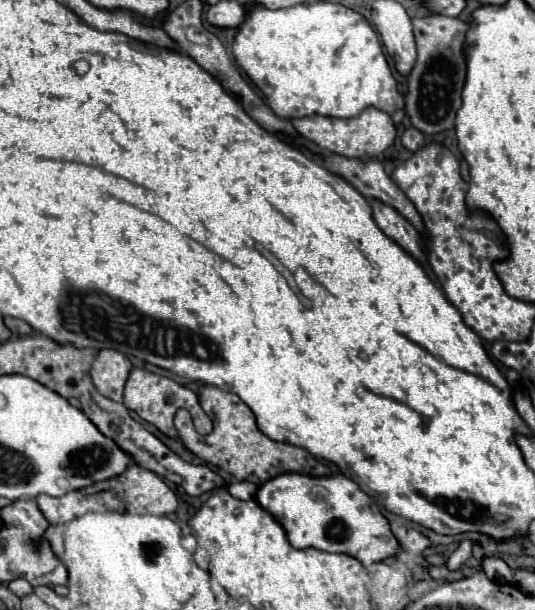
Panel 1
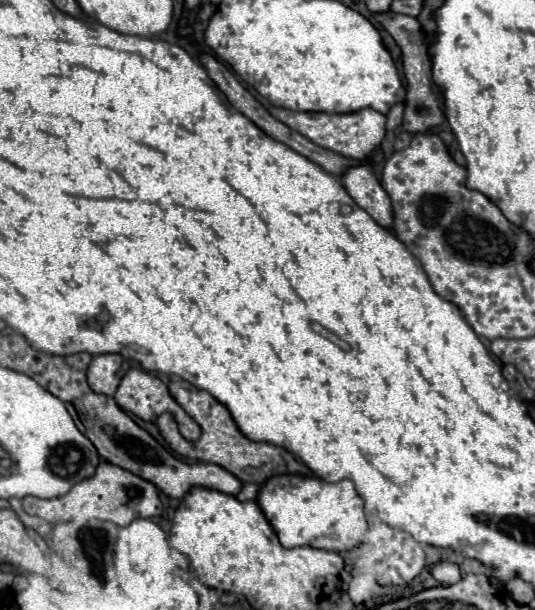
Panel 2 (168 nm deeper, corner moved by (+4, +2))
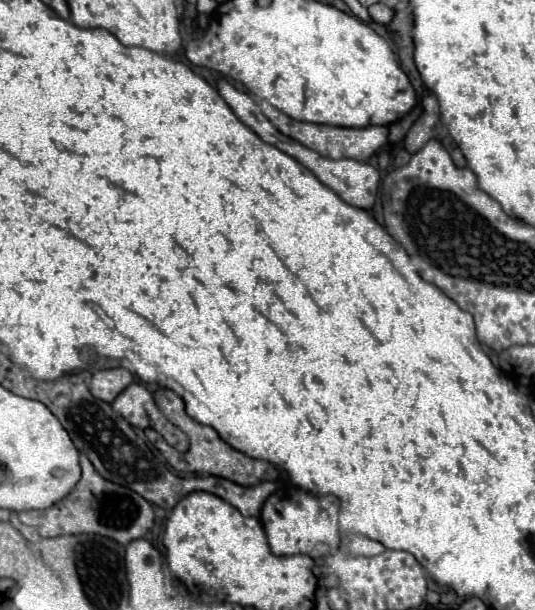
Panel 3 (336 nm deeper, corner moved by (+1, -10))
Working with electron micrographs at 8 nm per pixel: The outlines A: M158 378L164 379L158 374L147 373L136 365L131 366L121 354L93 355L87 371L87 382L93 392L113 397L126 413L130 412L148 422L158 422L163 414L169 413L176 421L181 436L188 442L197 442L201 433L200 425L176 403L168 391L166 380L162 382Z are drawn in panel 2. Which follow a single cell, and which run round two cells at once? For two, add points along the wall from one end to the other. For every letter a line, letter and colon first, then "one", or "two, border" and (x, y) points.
A: two, border (130, 365), (119, 381), (117, 388), (112, 394), (113, 396)

